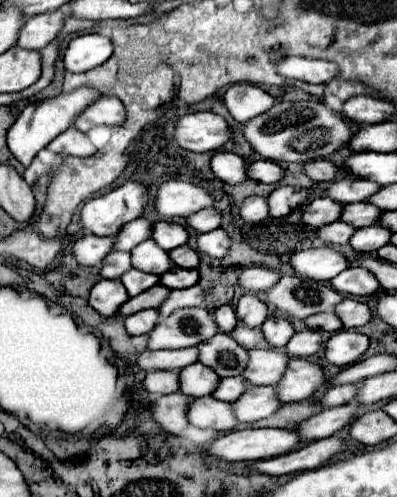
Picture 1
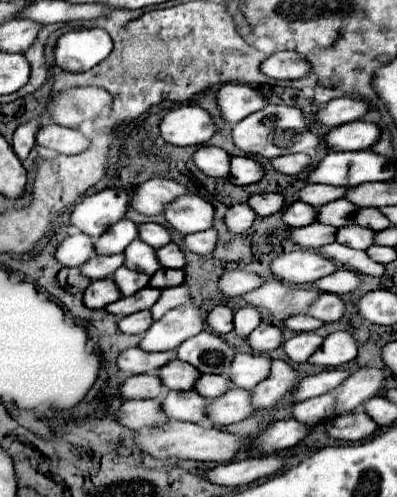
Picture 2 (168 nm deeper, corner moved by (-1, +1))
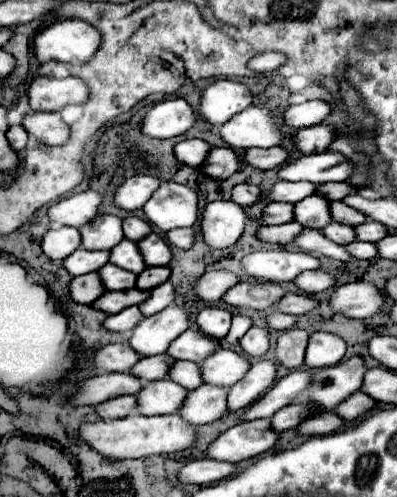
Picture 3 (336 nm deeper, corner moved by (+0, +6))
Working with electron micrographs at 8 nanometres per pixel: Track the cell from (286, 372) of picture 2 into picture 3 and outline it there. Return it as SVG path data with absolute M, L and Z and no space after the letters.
M256 360L246 376L238 380L238 384L228 388L228 410L236 412L240 408L250 406L254 400L258 400L274 382L276 376L276 364L268 360Z

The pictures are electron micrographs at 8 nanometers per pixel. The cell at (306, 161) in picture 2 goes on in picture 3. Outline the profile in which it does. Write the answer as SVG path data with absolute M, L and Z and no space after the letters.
M280 146L274 148L248 148L244 154L244 162L258 170L272 170L286 162L288 152Z

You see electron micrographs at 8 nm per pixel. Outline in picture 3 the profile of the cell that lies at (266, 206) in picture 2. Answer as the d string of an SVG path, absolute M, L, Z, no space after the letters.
M236 184L232 188L232 200L236 204L240 204L240 206L252 206L258 198L260 198L258 186L252 186L252 184Z

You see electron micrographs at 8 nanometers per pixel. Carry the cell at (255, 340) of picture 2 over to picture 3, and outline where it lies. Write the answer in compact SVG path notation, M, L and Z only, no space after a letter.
M252 326L240 340L240 350L250 358L260 358L268 350L268 330Z

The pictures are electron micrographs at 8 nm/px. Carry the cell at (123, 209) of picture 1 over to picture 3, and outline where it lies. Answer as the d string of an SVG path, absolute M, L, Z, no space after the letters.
M94 190L72 194L70 198L64 198L56 204L52 204L48 208L48 218L62 226L80 228L94 220L94 216L98 214L100 202L102 202L102 196Z

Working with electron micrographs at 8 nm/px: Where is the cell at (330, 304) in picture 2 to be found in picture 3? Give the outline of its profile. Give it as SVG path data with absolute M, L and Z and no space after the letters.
M288 292L286 296L282 296L282 300L278 300L278 304L274 304L274 310L280 310L280 312L292 314L292 316L302 316L302 314L310 312L314 306L316 306L316 302L308 294Z

